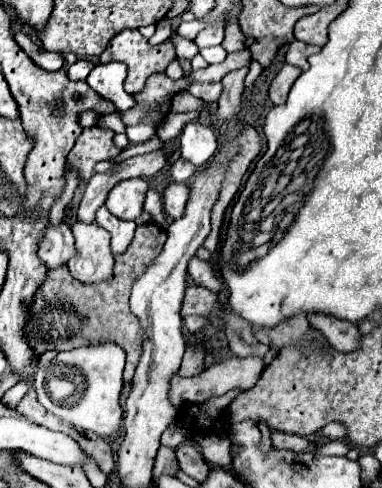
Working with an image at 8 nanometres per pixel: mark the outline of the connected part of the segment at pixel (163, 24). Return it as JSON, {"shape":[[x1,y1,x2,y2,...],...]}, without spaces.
{"shape":[[164,17,164,19,156,25,156,33,148,39,148,43,150,43,150,45,160,45,160,43,162,43,162,41,166,41,170,35,172,35,170,21]]}

